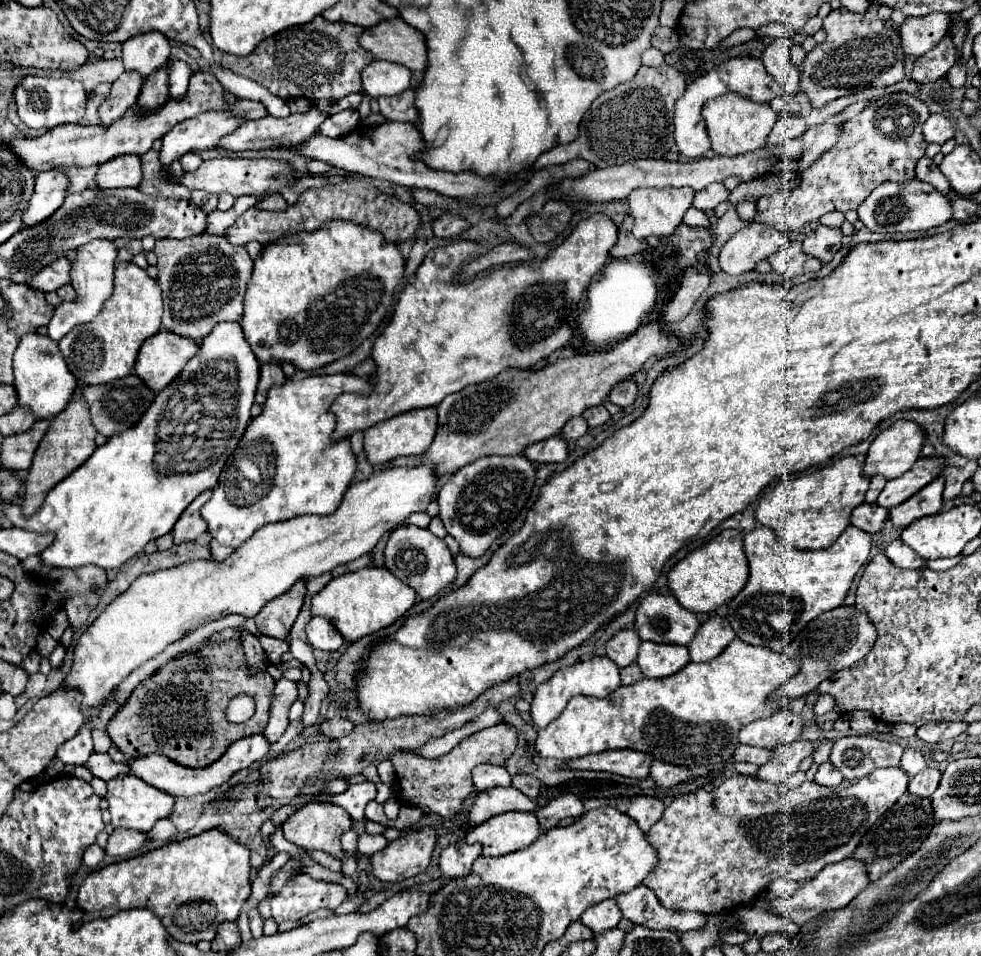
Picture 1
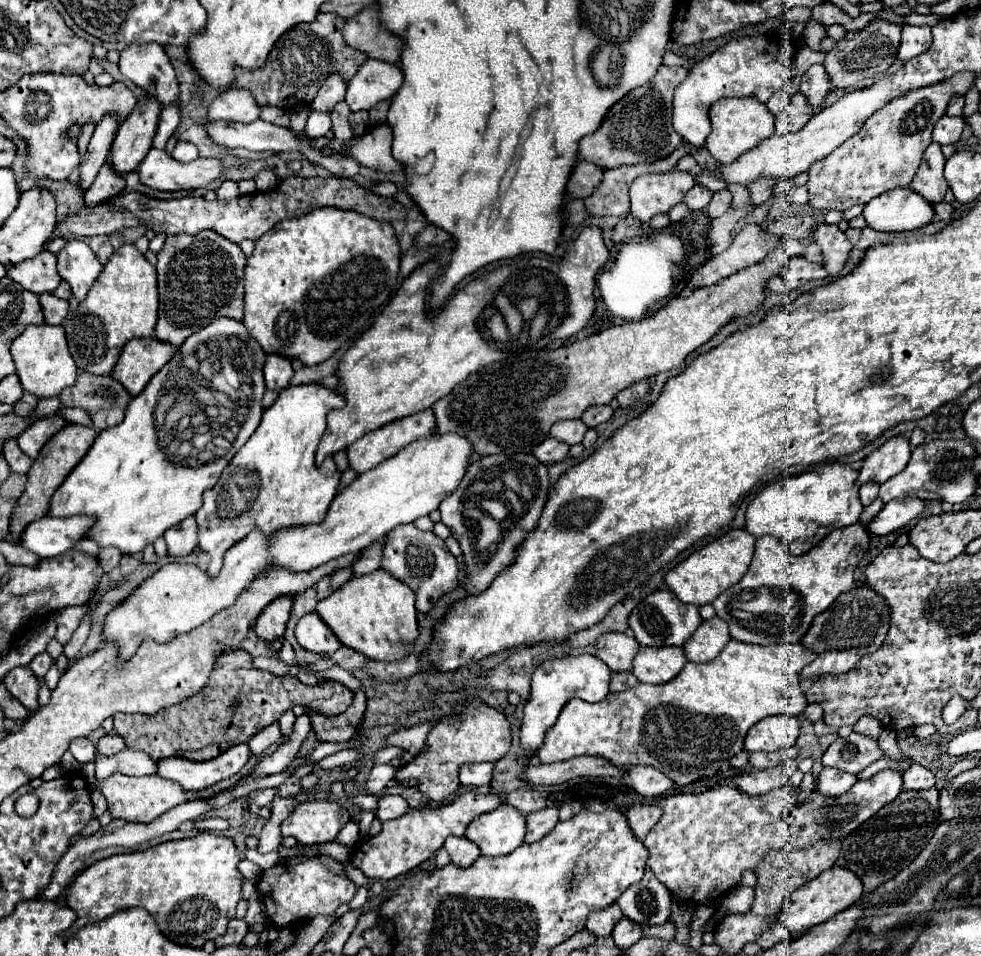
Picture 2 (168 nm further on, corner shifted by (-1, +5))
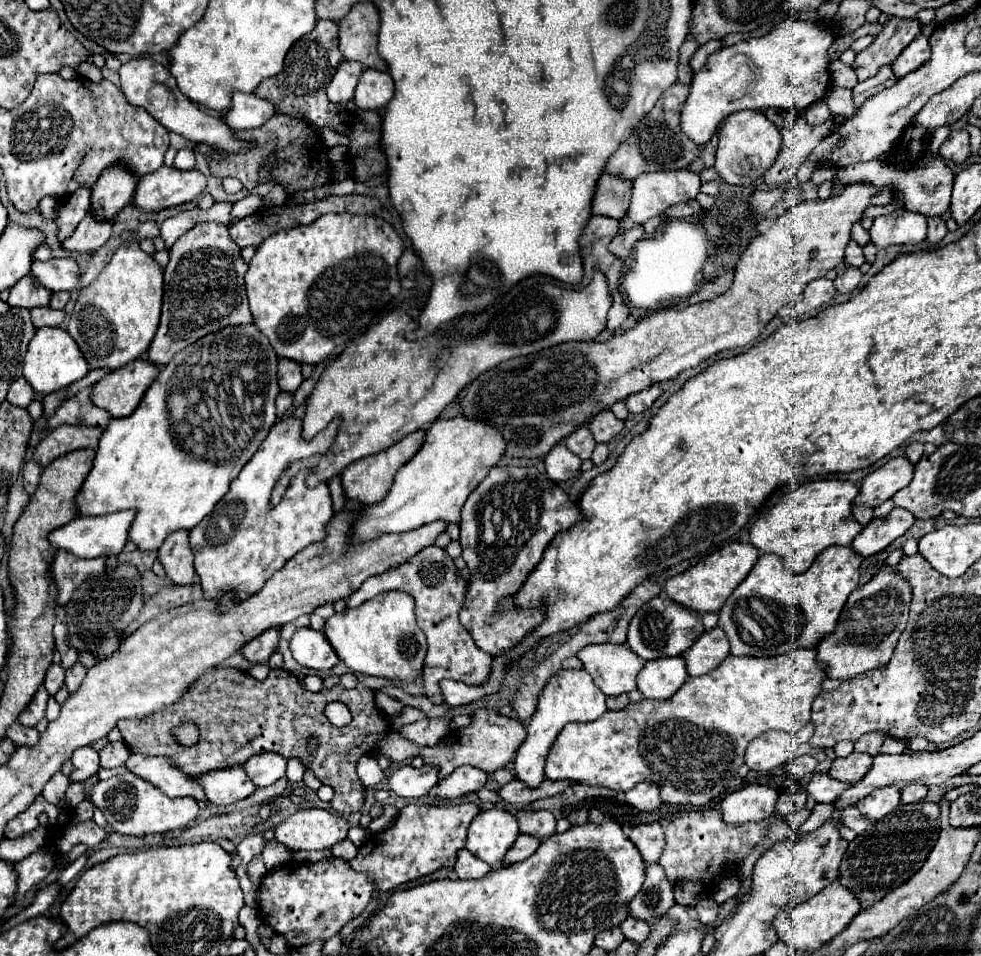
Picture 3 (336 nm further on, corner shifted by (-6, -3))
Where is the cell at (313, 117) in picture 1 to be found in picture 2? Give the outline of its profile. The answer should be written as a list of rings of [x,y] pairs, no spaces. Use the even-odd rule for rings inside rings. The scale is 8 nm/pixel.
[[[332,75],[320,87],[316,99],[310,103],[310,109],[320,111],[320,113],[330,113],[334,105],[344,99],[344,95],[346,95],[346,83],[338,75]]]

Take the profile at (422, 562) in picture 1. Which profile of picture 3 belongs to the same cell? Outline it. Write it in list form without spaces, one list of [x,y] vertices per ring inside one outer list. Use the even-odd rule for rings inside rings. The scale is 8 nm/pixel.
[[[431,545],[423,551],[419,551],[415,557],[411,557],[407,563],[403,563],[395,569],[389,569],[383,575],[367,579],[363,583],[363,587],[347,599],[347,607],[355,609],[361,603],[373,599],[375,595],[391,591],[391,589],[405,591],[415,599],[417,625],[427,635],[427,645],[429,645],[425,667],[423,667],[423,681],[425,681],[425,695],[429,697],[431,703],[435,703],[435,705],[445,703],[443,691],[439,687],[439,681],[443,681],[443,679],[453,679],[453,681],[461,681],[467,685],[487,683],[493,657],[487,655],[485,651],[481,651],[473,643],[473,637],[459,623],[459,611],[465,603],[467,589],[465,589],[465,585],[459,585],[459,575],[457,575],[455,563],[447,555],[445,549]]]

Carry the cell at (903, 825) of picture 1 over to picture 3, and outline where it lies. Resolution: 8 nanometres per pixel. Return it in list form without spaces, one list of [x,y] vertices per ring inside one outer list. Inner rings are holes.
[[[915,803],[899,805],[891,815],[877,821],[869,831],[855,837],[849,843],[843,863],[839,867],[839,883],[847,887],[867,909],[889,891],[903,885],[911,875],[915,875],[931,853],[939,837],[939,805],[935,803]]]

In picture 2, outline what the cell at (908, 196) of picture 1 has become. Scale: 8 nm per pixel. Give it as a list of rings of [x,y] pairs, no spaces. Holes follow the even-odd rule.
[[[896,187],[894,191],[886,191],[886,193],[874,197],[870,203],[866,203],[862,215],[866,219],[866,225],[874,231],[912,231],[912,229],[932,223],[934,207],[932,207],[932,203],[926,203],[926,199],[922,199],[922,195],[914,195],[914,191],[910,191],[910,187],[906,187],[906,189]]]

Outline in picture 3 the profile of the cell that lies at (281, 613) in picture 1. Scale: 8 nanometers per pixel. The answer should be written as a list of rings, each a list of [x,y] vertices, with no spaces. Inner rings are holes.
[[[269,629],[263,635],[255,637],[251,643],[247,643],[241,653],[247,661],[253,663],[265,663],[269,659],[269,655],[277,649],[279,643],[279,629]]]

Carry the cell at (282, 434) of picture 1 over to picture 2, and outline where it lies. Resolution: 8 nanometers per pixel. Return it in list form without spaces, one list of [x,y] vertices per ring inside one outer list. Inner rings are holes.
[[[320,383],[284,387],[278,393],[278,399],[264,411],[258,431],[254,431],[254,435],[244,443],[244,447],[234,455],[232,463],[222,473],[220,481],[204,493],[204,503],[196,513],[198,547],[210,555],[208,575],[212,577],[218,575],[222,569],[224,553],[256,527],[270,533],[278,527],[320,523],[326,517],[328,505],[338,493],[340,471],[334,463],[334,457],[326,457],[322,465],[316,465],[314,455],[320,443],[320,437],[326,429],[326,413],[330,409],[342,409],[344,403],[346,403],[346,397],[338,389],[328,389]]]

